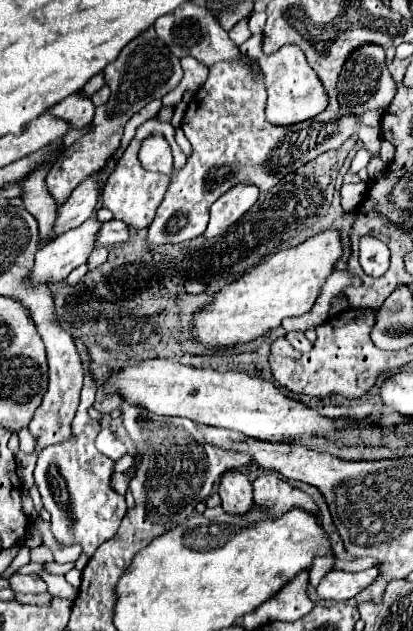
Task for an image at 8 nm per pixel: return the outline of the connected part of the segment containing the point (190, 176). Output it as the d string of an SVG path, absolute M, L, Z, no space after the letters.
M232 62L212 66L206 84L192 96L184 114L182 130L192 144L192 154L182 168L170 172L168 190L148 226L146 238L150 244L178 244L202 236L212 202L232 184L254 182L260 190L268 190L288 172L298 170L318 154L340 148L346 138L356 134L358 120L366 126L380 126L380 112L372 110L358 118L322 112L296 126L280 128L268 124L264 118L264 98L262 76L252 82L246 66Z

